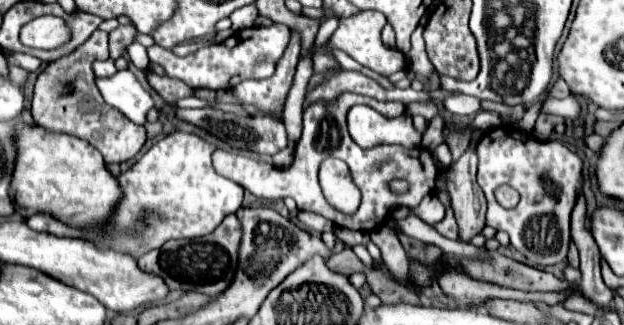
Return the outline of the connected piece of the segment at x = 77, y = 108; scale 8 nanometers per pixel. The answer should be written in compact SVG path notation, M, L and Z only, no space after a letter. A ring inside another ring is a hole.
M96 30L82 46L78 46L72 54L62 56L50 62L38 76L32 98L32 118L38 126L48 130L74 134L78 138L88 140L100 154L106 164L120 164L134 158L142 144L146 142L144 126L134 124L116 108L108 108L104 100L100 100L100 92L96 92L96 76L92 72L94 60L108 58L108 32Z

